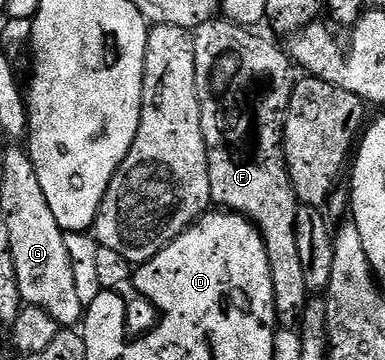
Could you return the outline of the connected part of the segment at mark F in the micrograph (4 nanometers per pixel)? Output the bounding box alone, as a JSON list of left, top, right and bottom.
[192,18,310,329]

